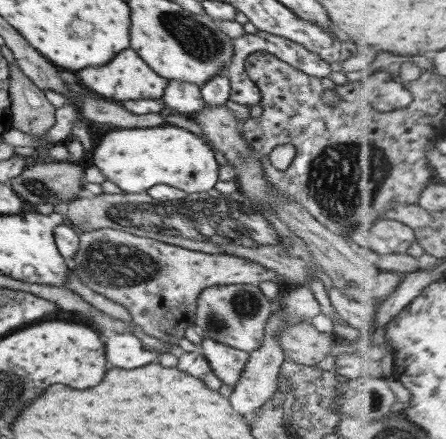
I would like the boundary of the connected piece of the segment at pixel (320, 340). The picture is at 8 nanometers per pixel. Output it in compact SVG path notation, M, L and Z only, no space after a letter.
M309 321L286 327L280 333L278 342L289 360L308 366L323 361L334 344L331 334L317 331Z

